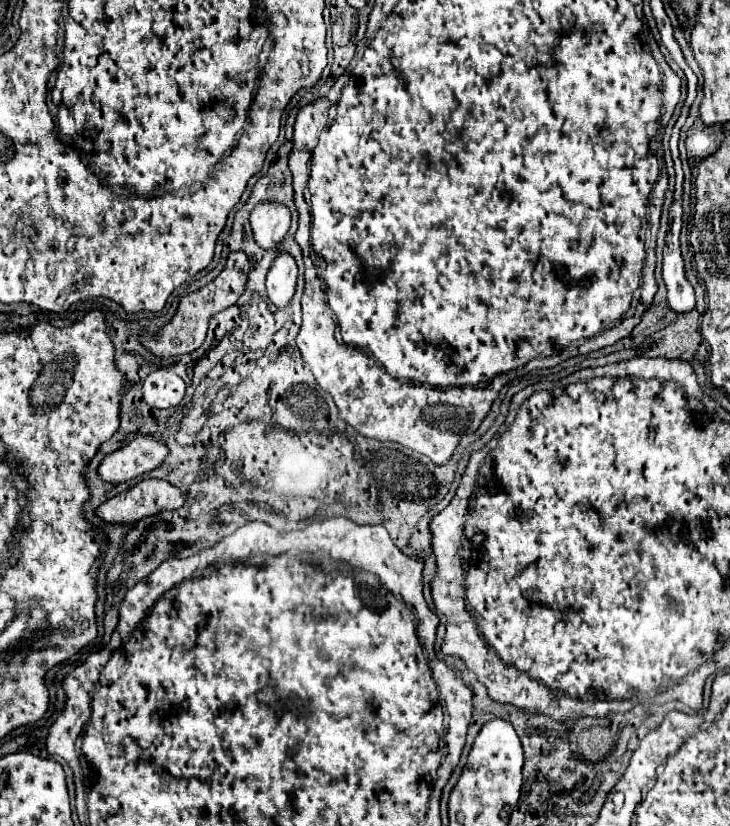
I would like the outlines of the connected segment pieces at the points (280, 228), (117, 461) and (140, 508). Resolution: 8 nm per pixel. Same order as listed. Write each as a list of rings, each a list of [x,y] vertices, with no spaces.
[[[261,201],[251,211],[251,229],[255,241],[265,247],[277,247],[287,235],[291,223],[291,211],[281,201]]]
[[[139,435],[123,449],[107,455],[99,465],[99,479],[111,485],[129,483],[163,463],[169,449],[155,437]]]
[[[143,479],[127,493],[105,501],[95,515],[111,525],[133,525],[145,517],[179,509],[183,501],[183,493],[167,481]]]

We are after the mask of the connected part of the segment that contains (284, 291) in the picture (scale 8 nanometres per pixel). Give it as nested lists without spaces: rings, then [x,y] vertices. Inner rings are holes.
[[[281,251],[277,253],[269,273],[267,273],[267,295],[277,307],[287,307],[293,293],[295,293],[295,281],[297,281],[297,265],[295,259]]]

